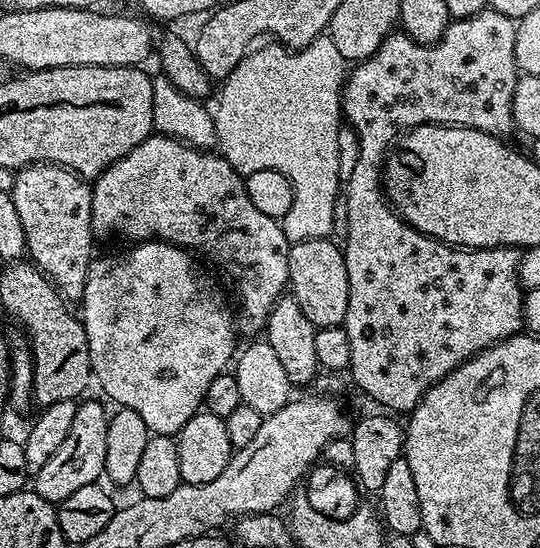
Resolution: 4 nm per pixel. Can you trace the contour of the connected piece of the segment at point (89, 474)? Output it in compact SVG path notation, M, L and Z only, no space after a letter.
M80 402L76 406L73 425L69 428L65 441L61 441L57 453L53 453L53 457L49 457L49 461L45 461L45 465L41 465L41 469L33 475L33 489L38 495L45 497L45 501L58 505L65 501L65 497L77 493L77 489L85 489L85 485L99 483L104 478L108 418L108 409L99 403Z

